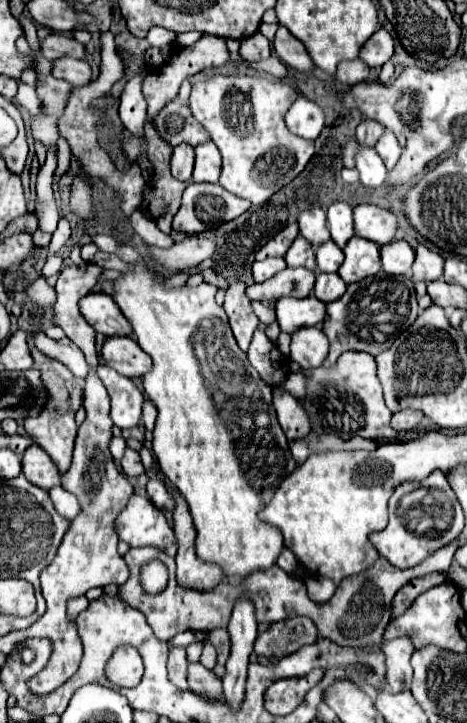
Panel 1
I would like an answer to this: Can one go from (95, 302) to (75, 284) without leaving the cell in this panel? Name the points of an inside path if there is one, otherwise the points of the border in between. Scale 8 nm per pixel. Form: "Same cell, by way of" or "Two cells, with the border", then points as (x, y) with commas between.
Two cells, with the border (92, 292), (80, 301), (79, 308), (86, 321), (97, 332)

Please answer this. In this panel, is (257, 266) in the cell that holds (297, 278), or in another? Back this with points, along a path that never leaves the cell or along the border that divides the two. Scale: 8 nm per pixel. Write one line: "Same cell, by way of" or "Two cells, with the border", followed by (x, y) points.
Two cells, with the border (252, 282), (263, 283), (264, 281), (267, 281), (268, 279), (274, 277), (276, 273), (283, 271), (287, 266)

